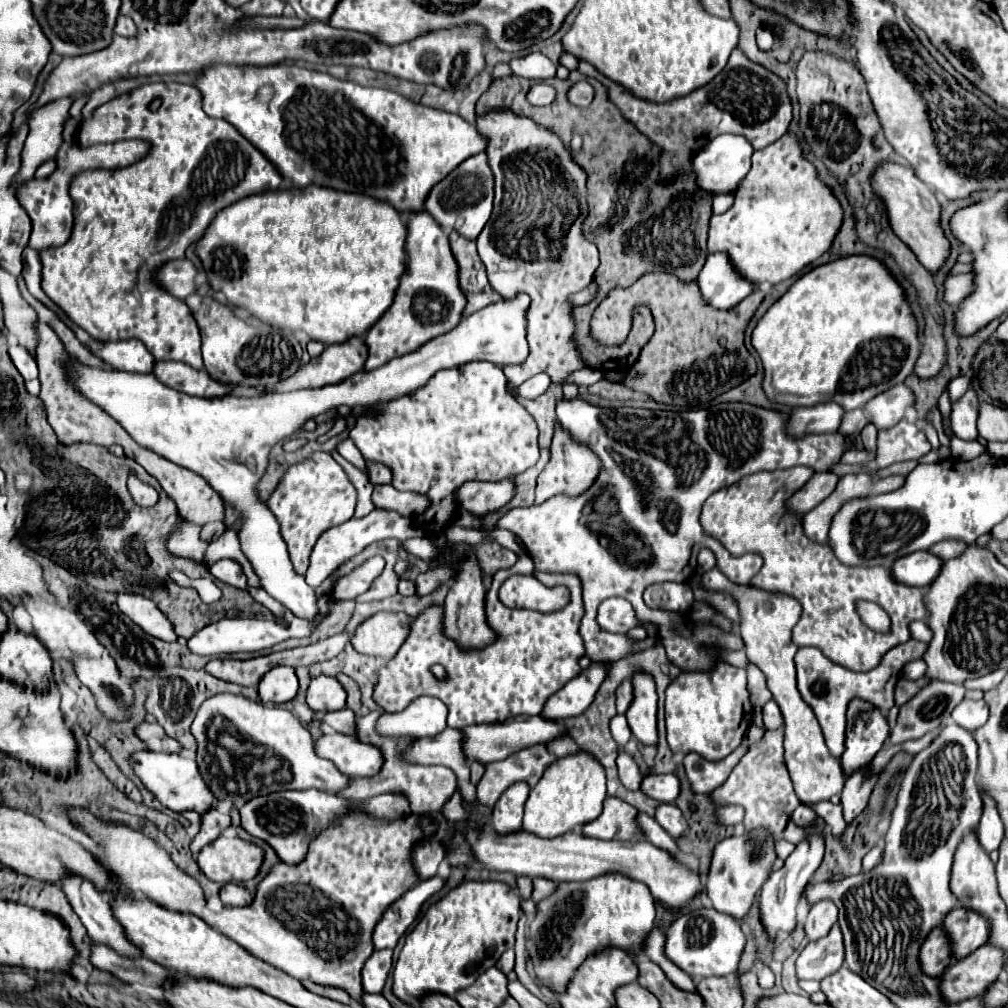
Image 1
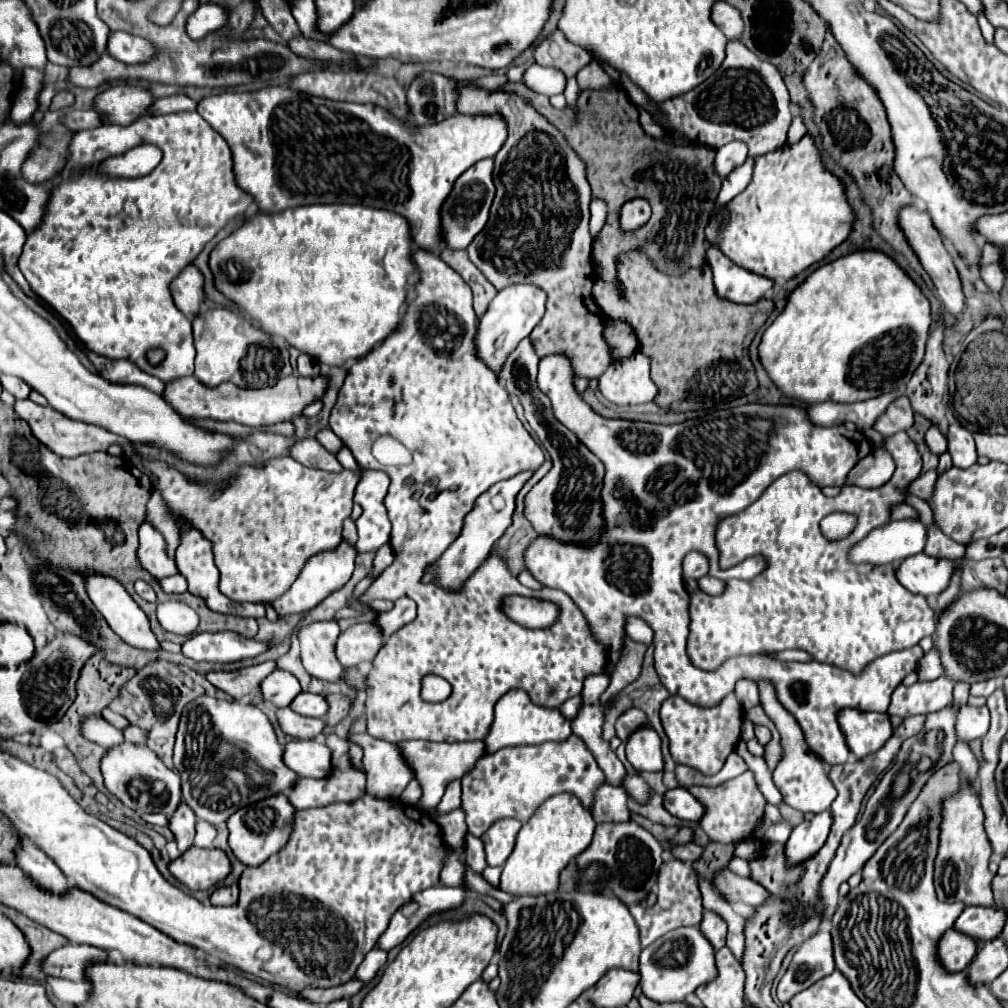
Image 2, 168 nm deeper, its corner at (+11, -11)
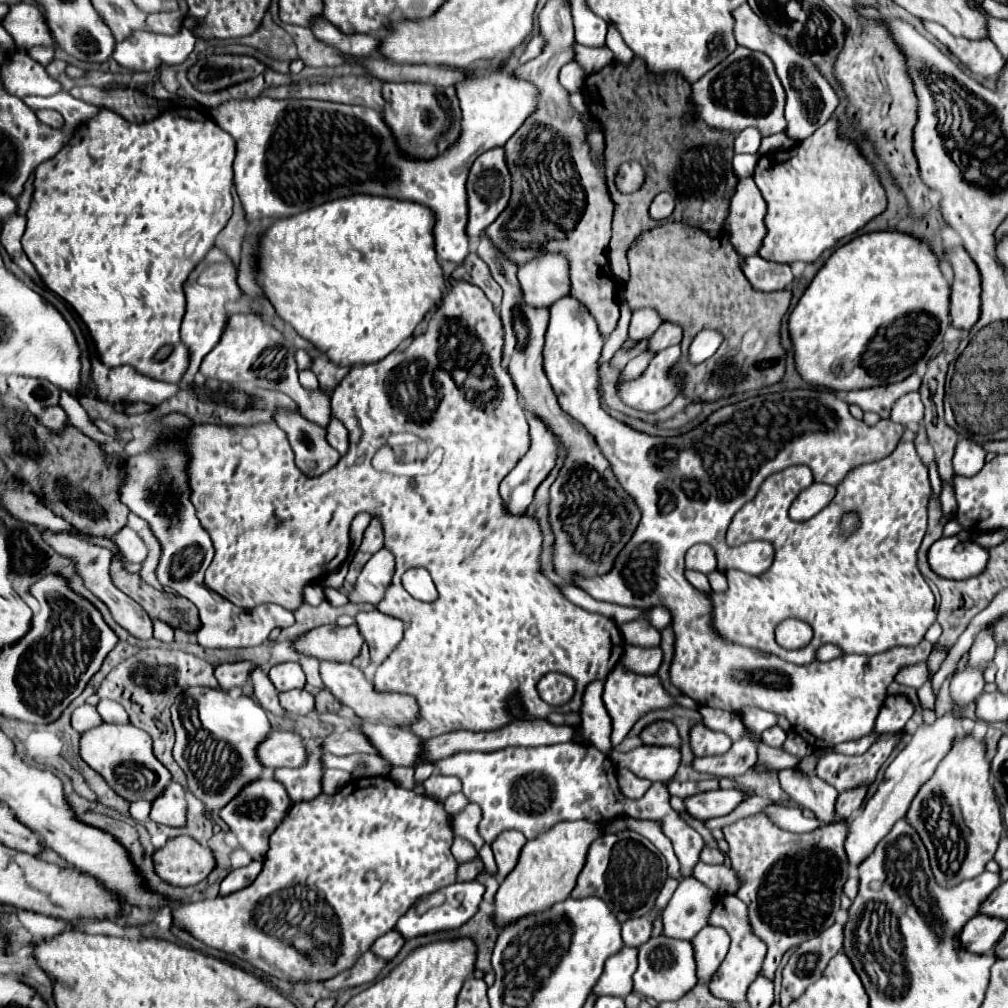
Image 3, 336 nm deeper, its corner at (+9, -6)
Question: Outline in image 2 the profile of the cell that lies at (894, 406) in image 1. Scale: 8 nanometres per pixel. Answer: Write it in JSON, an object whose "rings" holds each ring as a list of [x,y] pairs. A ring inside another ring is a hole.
{"rings":[[[906,395],[898,397],[894,403],[890,403],[890,407],[886,409],[886,415],[882,415],[882,419],[878,419],[878,423],[874,425],[876,431],[880,431],[882,435],[890,437],[898,431],[906,431],[912,427],[912,407]]]}

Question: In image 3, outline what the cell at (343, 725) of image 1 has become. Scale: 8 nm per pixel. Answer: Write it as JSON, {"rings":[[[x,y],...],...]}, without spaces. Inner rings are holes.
{"rings":[[[260,666],[256,670],[252,670],[252,684],[254,684],[254,694],[264,710],[272,712],[278,718],[288,718],[288,714],[284,714],[284,708],[280,706],[274,684],[268,680],[268,674]]]}

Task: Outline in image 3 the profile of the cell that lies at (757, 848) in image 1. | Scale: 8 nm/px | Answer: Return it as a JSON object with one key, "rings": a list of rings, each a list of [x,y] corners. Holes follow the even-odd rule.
{"rings":[[[704,926],[692,938],[692,944],[698,962],[698,978],[708,982],[728,952],[730,946],[728,932],[724,932],[724,928],[720,926]]]}

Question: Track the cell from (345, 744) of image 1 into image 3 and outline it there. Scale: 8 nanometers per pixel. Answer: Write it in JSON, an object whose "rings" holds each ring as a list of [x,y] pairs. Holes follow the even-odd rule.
{"rings":[[[270,732],[258,748],[258,758],[266,768],[304,766],[304,740],[294,732]]]}

